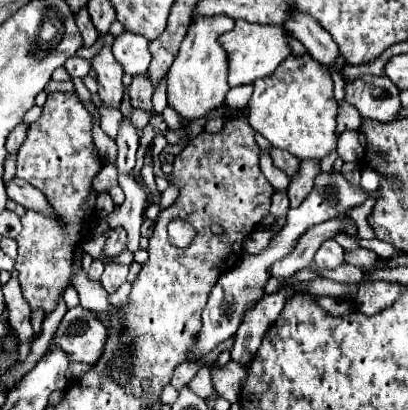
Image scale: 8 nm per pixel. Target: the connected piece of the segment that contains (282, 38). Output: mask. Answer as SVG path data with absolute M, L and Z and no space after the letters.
M235 21L235 29L227 31L219 39L225 45L225 51L229 53L229 85L245 85L253 83L255 79L271 75L281 61L285 61L291 55L289 47L289 35L281 25L261 25L261 23L249 23L249 21Z

